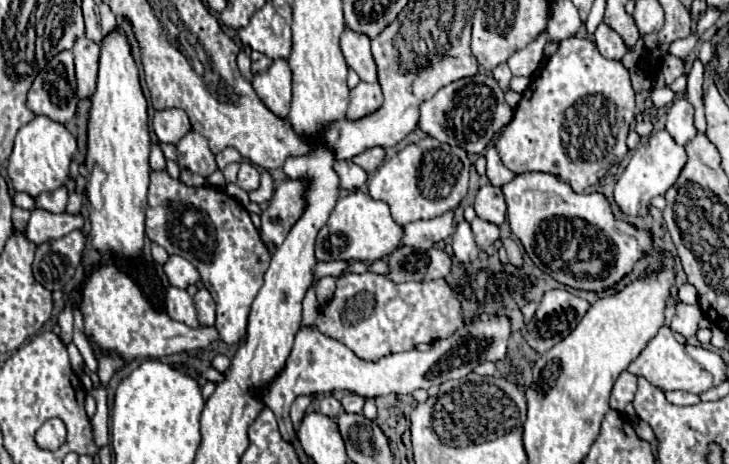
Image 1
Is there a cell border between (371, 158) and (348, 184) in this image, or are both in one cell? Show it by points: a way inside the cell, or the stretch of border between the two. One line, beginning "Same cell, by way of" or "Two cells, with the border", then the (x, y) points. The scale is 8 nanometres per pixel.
Two cells, with the border (350, 161), (357, 164), (357, 166), (360, 166), (363, 170), (365, 170), (365, 172), (367, 172), (369, 176)

